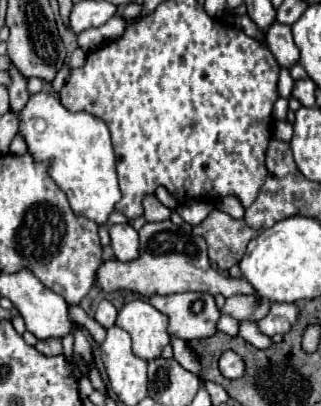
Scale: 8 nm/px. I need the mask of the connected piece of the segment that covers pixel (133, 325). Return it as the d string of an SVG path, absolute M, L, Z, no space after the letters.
M136 299L126 303L116 317L116 325L132 337L134 355L140 359L156 359L170 343L170 335L166 333L166 317L160 311L154 311L148 301Z

